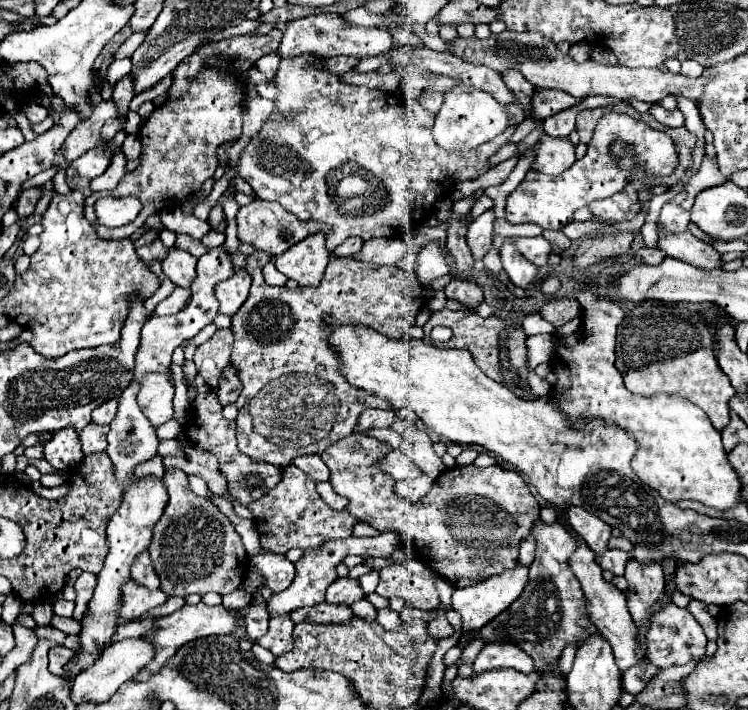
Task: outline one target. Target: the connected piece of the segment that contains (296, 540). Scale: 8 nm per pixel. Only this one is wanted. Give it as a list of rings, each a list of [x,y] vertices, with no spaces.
[[[294,465],[284,467],[282,481],[258,501],[246,505],[246,509],[250,509],[254,515],[262,549],[270,549],[272,553],[286,553],[294,547],[304,551],[310,547],[320,547],[332,539],[346,539],[352,535],[354,525],[362,523],[362,519],[350,517],[346,509],[330,509],[318,495],[314,481],[310,481],[310,477],[306,477],[306,473]]]

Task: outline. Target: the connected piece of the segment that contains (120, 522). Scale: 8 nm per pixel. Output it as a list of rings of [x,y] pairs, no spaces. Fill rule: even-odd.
[[[154,475],[136,479],[134,483],[130,483],[124,489],[124,501],[118,507],[118,511],[110,517],[110,523],[108,523],[108,547],[110,547],[110,553],[108,553],[108,557],[104,561],[102,571],[98,573],[98,585],[96,585],[94,595],[90,599],[90,603],[88,603],[88,613],[82,619],[82,631],[78,635],[80,643],[82,643],[82,649],[76,653],[74,661],[68,665],[72,677],[78,675],[82,669],[90,667],[100,657],[100,653],[102,653],[100,647],[106,641],[110,641],[112,633],[116,631],[118,609],[120,609],[120,585],[130,579],[130,565],[136,559],[136,555],[142,553],[144,549],[148,549],[154,525],[162,517],[166,503],[168,503],[166,487]]]

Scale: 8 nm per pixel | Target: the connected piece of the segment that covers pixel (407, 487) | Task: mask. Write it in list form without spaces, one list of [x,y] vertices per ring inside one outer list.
[[[420,475],[416,479],[410,479],[410,481],[402,481],[402,485],[396,485],[394,487],[394,493],[398,497],[402,497],[404,501],[410,501],[410,503],[416,503],[418,499],[422,499],[430,489],[432,489],[432,479],[428,475]]]

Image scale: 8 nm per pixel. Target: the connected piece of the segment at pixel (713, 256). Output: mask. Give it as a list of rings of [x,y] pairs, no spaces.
[[[690,231],[684,233],[666,233],[658,241],[658,249],[662,249],[668,257],[680,259],[684,263],[690,263],[698,269],[720,269],[722,257],[720,253],[694,237]]]

